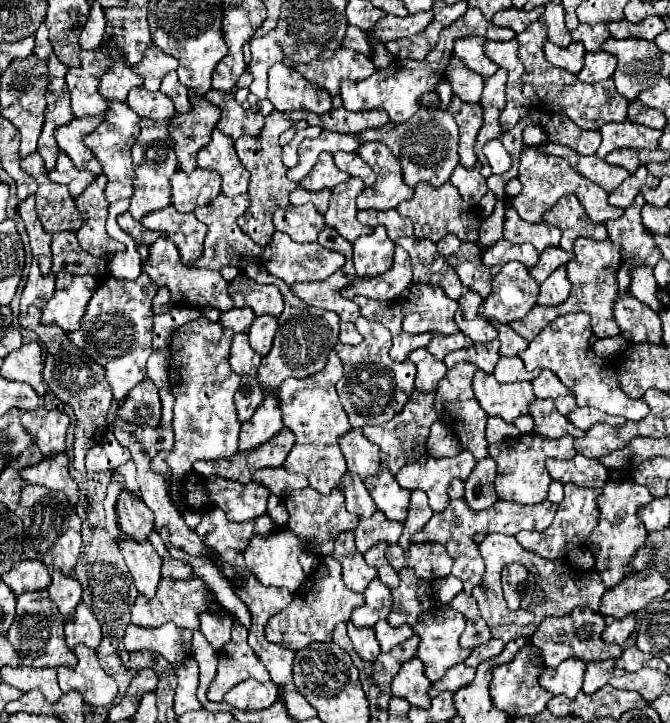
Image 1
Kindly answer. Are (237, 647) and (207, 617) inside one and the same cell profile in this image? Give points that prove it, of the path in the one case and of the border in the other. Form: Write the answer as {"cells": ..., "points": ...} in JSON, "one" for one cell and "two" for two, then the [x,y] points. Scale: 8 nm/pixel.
{"cells":"two","points":[[217,651],[220,651],[224,646],[227,646],[227,643],[231,640],[231,633],[232,628],[234,627],[234,621]]}

